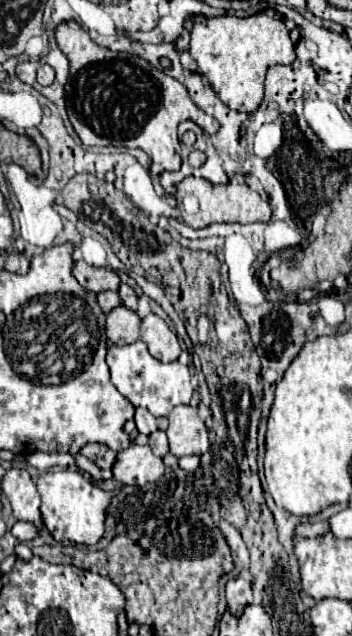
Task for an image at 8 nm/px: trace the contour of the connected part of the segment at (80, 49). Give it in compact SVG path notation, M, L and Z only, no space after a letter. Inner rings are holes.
M73 20L61 22L55 30L55 38L57 46L71 62L71 76L65 84L67 114L85 146L113 144L141 148L153 160L150 173L154 177L181 168L177 140L177 126L181 122L193 120L207 134L219 130L217 120L193 104L181 82L167 76L163 70L153 68L147 60L97 46L87 30Z

